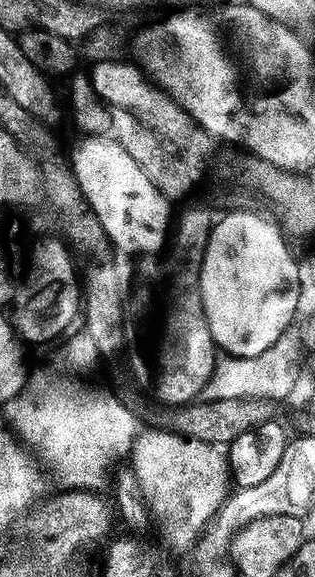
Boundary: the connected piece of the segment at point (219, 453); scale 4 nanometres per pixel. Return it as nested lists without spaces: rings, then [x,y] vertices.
[[[144,429],[132,442],[130,470],[138,483],[145,508],[160,522],[178,550],[193,546],[230,494],[225,452],[206,441],[186,439],[167,429]]]

